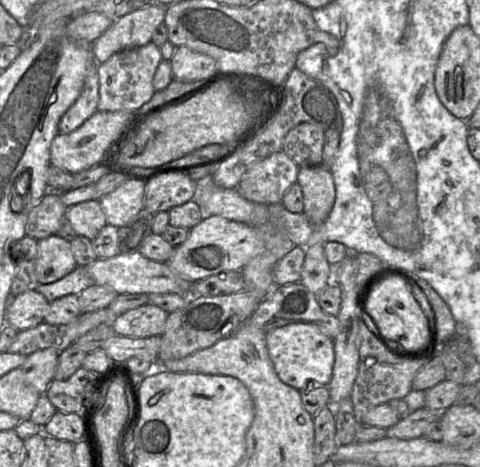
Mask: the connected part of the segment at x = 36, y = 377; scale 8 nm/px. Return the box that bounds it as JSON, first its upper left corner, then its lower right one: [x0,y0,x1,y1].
[21,348,60,395]

